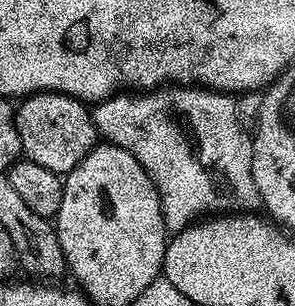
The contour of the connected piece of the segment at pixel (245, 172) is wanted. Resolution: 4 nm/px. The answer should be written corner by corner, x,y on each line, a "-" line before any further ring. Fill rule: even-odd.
168,83
134,95
123,91
106,97
91,109
91,118
96,134
106,144
129,151
129,155
133,155
133,159
137,159
153,179
168,234
180,233
186,225
208,215
227,215
232,211
260,208
257,183
253,183
253,137
239,120
239,106
232,94
204,89
194,83

